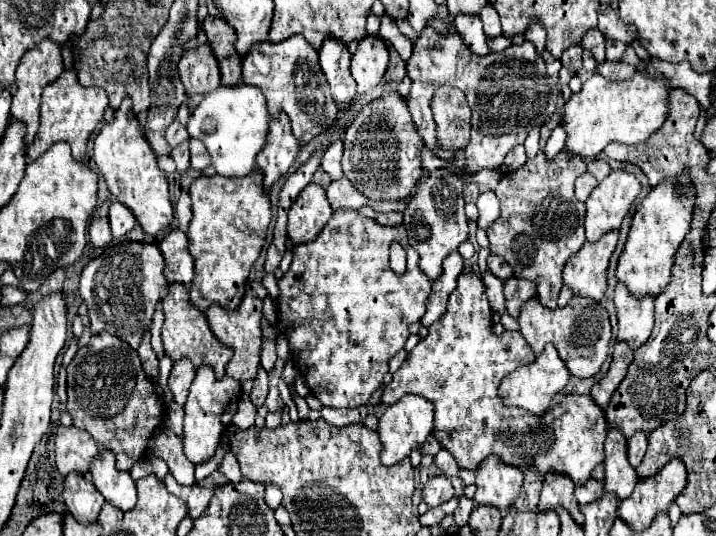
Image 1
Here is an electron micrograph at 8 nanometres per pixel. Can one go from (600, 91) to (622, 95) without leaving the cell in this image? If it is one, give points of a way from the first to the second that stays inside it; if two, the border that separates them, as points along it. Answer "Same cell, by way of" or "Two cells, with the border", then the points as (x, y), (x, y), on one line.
Same cell, by way of (611, 95)

